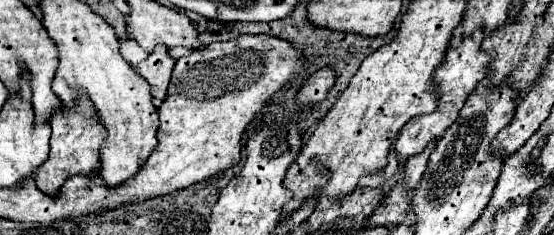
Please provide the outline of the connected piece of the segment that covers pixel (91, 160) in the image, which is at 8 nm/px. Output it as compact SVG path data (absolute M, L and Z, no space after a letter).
M79 98L79 102L73 108L63 106L61 110L53 112L49 120L53 134L51 134L51 152L47 162L35 170L33 178L45 194L57 194L63 186L63 182L75 174L91 174L99 166L99 148L103 144L103 138L107 136L107 130L99 122L99 114L95 114L95 106L87 102L87 98Z

